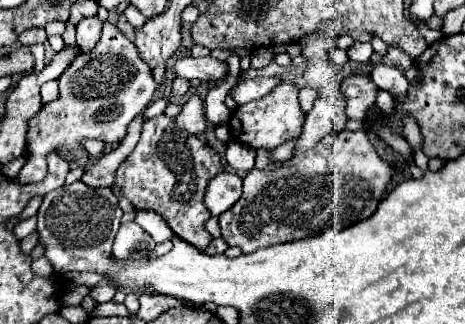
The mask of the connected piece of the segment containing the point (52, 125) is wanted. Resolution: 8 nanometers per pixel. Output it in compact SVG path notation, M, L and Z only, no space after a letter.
M120 32L120 46L126 48L126 56L122 54L96 54L96 52L86 52L76 56L76 60L72 60L72 64L62 72L62 76L58 78L58 98L52 102L42 104L40 112L36 112L30 120L28 120L28 132L26 132L26 152L24 152L24 160L26 164L22 166L22 170L18 172L16 180L20 184L30 184L30 182L40 182L46 176L46 158L48 154L56 152L66 152L74 158L74 162L84 170L86 162L88 162L88 152L84 150L82 142L84 140L102 140L106 144L120 144L126 134L128 134L128 124L134 120L134 116L138 116L152 100L152 94L156 90L156 82L152 78L150 66L138 56L136 46Z

